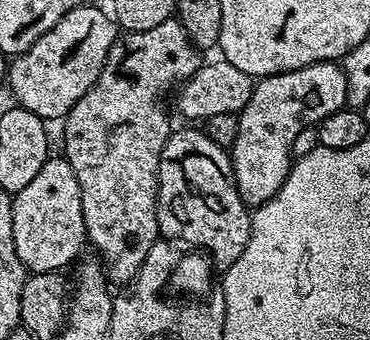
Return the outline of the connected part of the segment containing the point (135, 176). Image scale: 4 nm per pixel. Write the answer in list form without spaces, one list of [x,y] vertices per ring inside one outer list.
[[[172,16],[169,20],[157,24],[157,28],[149,28],[145,32],[133,30],[120,33],[119,37],[115,39],[113,48],[109,48],[109,56],[105,60],[105,68],[101,68],[101,76],[97,76],[93,88],[89,88],[89,92],[85,92],[85,96],[81,96],[81,100],[77,100],[77,104],[73,104],[73,108],[67,113],[66,118],[62,119],[63,150],[61,150],[61,154],[73,168],[73,176],[77,176],[77,184],[81,188],[81,208],[85,216],[87,242],[99,249],[100,255],[98,254],[98,257],[103,263],[103,269],[107,272],[108,283],[112,287],[126,288],[130,286],[135,281],[141,264],[145,264],[145,256],[149,256],[149,248],[153,248],[153,244],[160,241],[161,235],[159,233],[159,221],[157,220],[157,208],[159,207],[159,161],[161,160],[161,152],[165,148],[169,136],[173,133],[171,118],[167,115],[167,106],[163,101],[166,100],[167,93],[171,89],[172,93],[180,83],[194,76],[203,65],[205,65],[204,55],[199,47],[191,41],[190,34],[185,32],[185,28],[179,23],[178,17]]]

